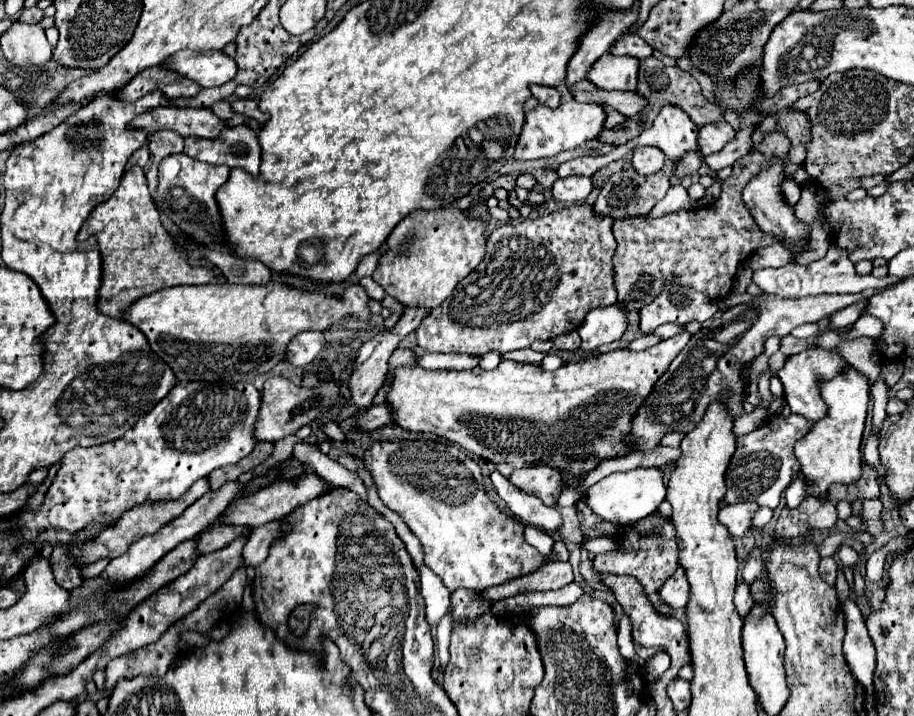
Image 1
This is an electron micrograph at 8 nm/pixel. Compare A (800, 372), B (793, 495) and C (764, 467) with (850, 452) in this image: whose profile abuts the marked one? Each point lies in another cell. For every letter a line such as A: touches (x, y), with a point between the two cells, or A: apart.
A: touches (821, 396)
B: touches (808, 483)
C: touches (794, 448)

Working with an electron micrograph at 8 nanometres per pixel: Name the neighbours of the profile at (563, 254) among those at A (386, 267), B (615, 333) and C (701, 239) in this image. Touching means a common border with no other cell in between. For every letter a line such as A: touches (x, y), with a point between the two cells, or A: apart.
A: touches (463, 277)
B: touches (592, 310)
C: touches (612, 260)

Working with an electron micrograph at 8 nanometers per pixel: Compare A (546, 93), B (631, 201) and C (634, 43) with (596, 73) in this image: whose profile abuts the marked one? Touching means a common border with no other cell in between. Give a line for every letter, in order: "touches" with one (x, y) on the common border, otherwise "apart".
A: apart
B: apart
C: touches (623, 55)

